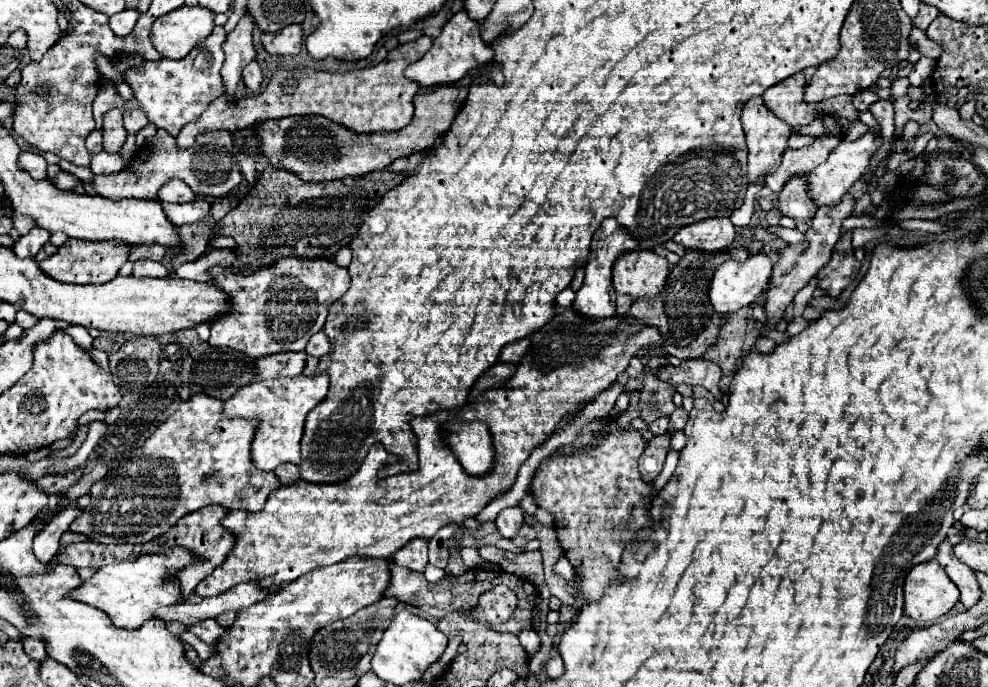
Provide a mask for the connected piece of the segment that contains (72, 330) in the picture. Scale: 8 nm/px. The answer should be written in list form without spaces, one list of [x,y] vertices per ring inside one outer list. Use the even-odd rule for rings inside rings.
[[[69,326],[69,328],[67,328],[67,334],[69,334],[83,350],[91,350],[93,338],[89,336],[89,332],[87,332],[83,326]]]

